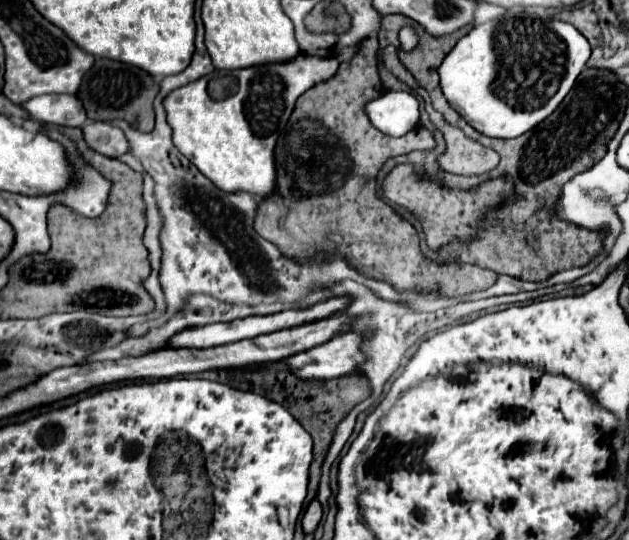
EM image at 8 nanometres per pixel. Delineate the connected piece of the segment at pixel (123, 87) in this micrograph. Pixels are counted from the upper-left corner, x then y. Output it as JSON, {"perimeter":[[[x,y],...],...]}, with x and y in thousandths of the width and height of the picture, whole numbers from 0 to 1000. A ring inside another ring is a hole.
{"perimeter":[[[154,109],[148,124],[135,135],[122,180],[129,183],[138,206],[138,220],[145,224],[196,220],[218,243],[240,243],[246,231],[243,183],[250,169],[253,169],[253,157],[231,131],[189,113]]]}

